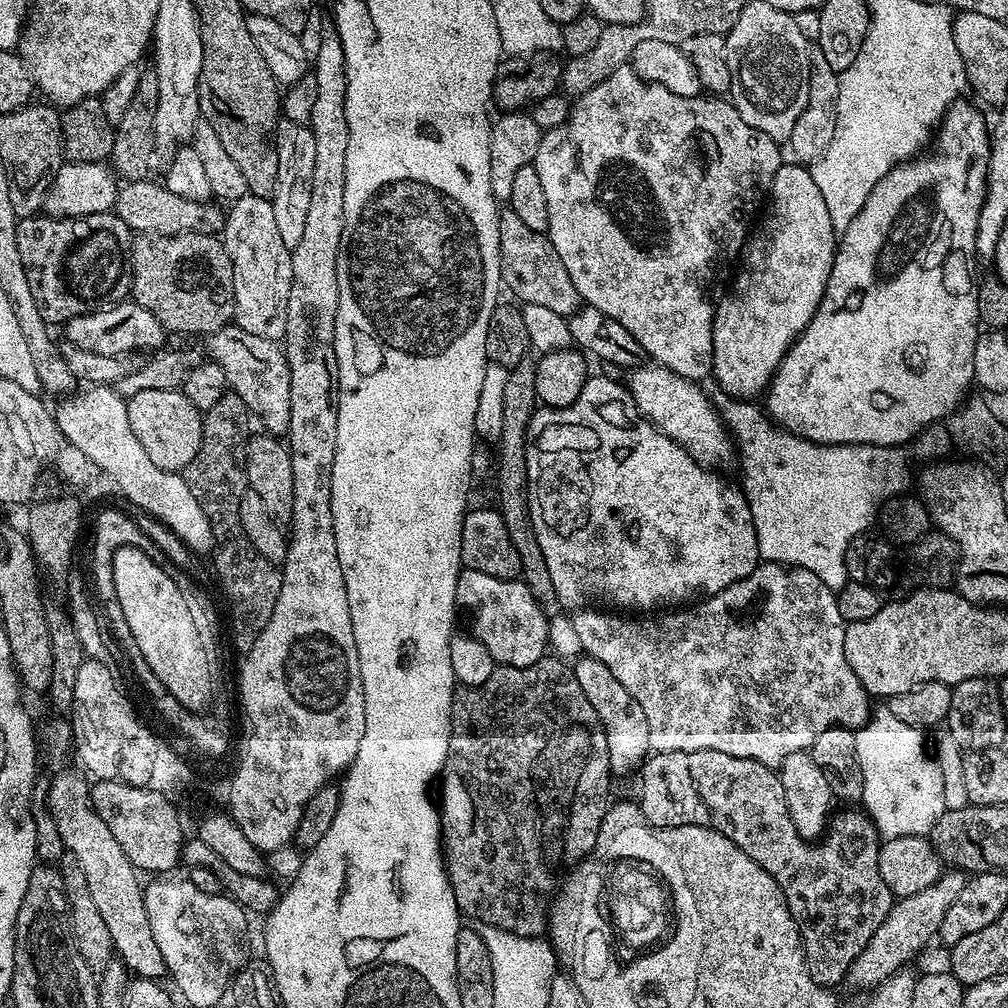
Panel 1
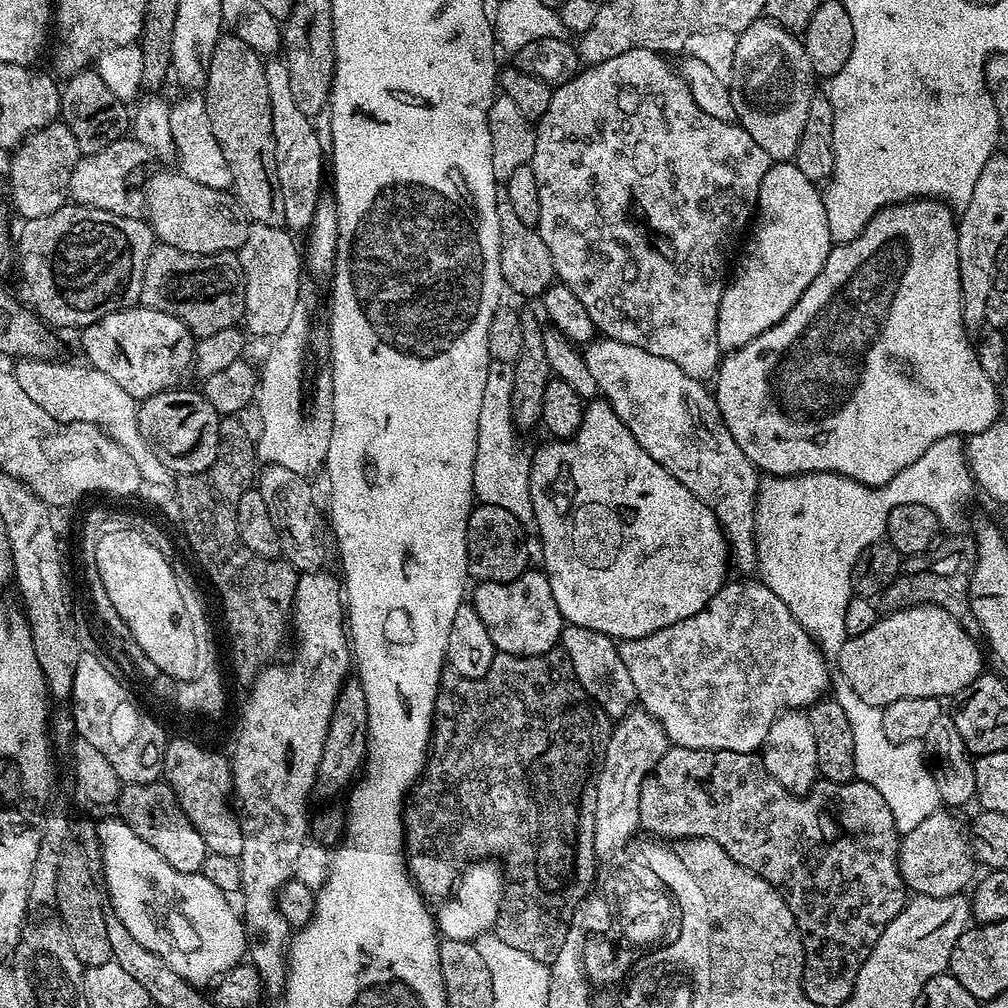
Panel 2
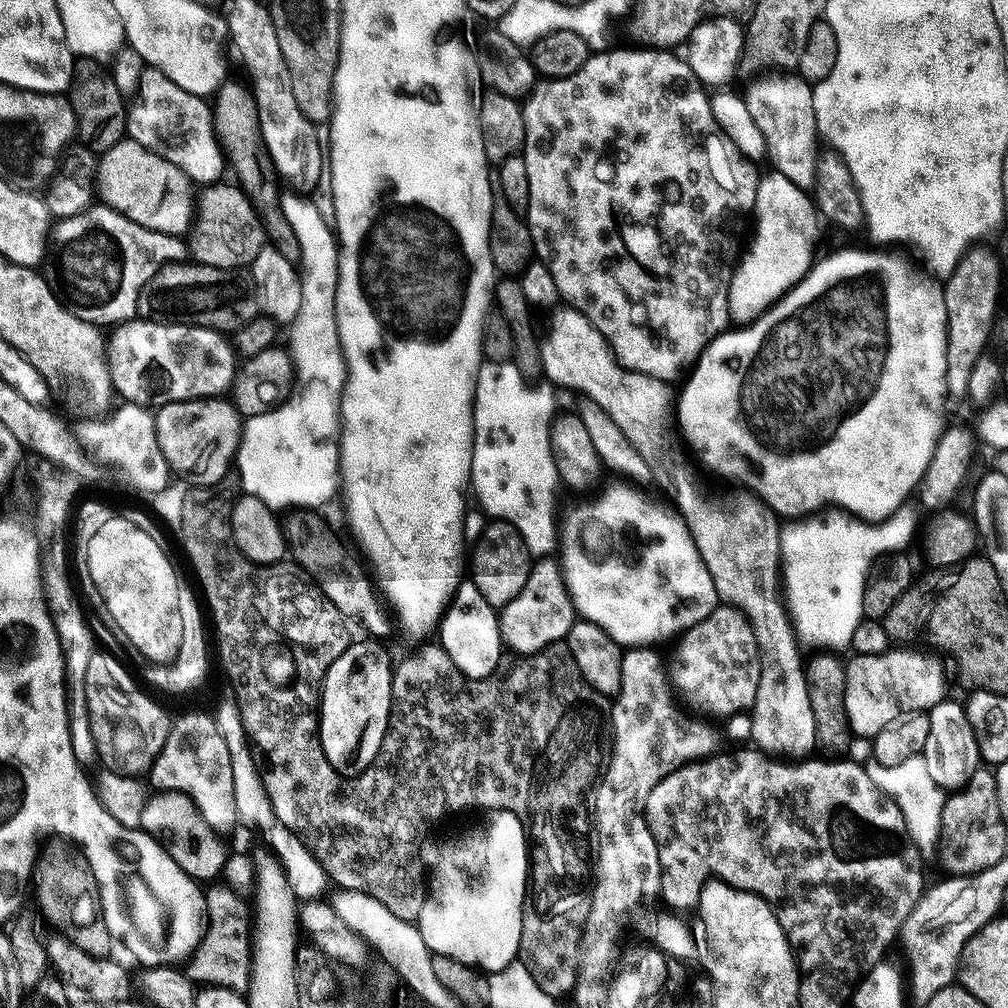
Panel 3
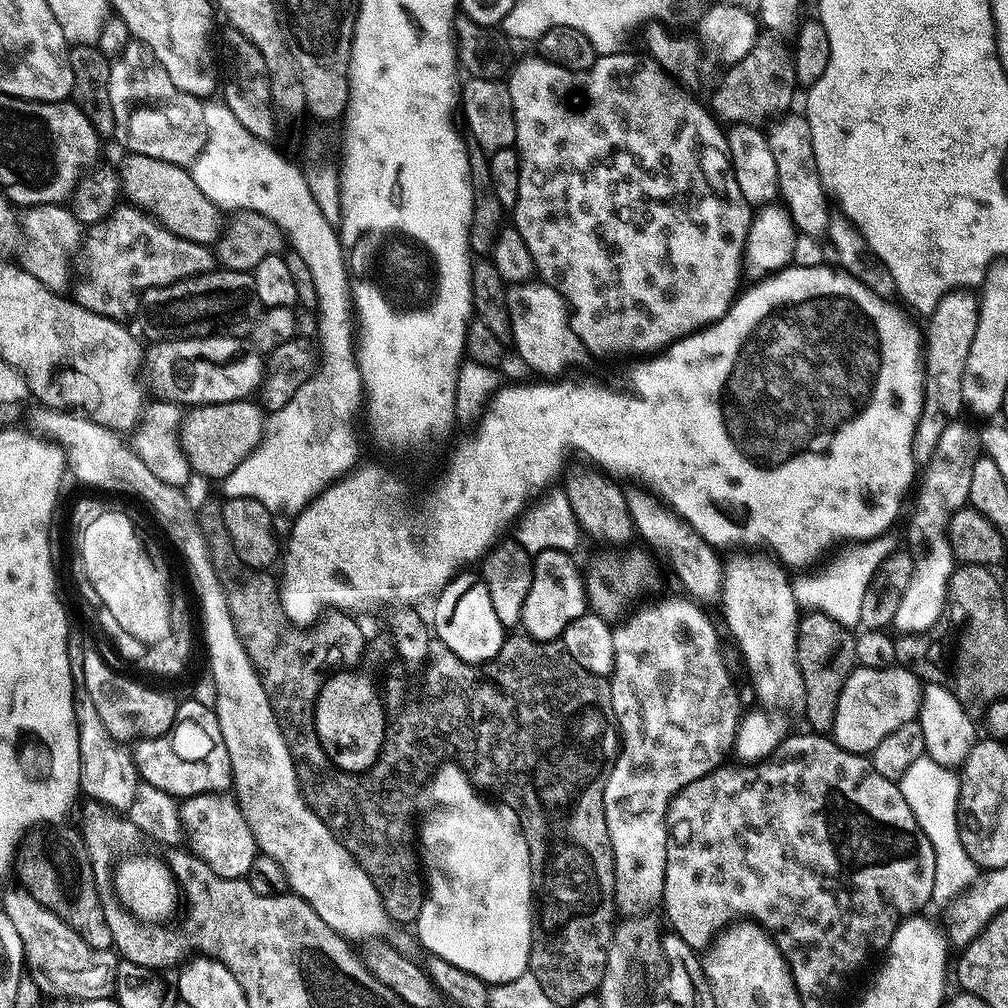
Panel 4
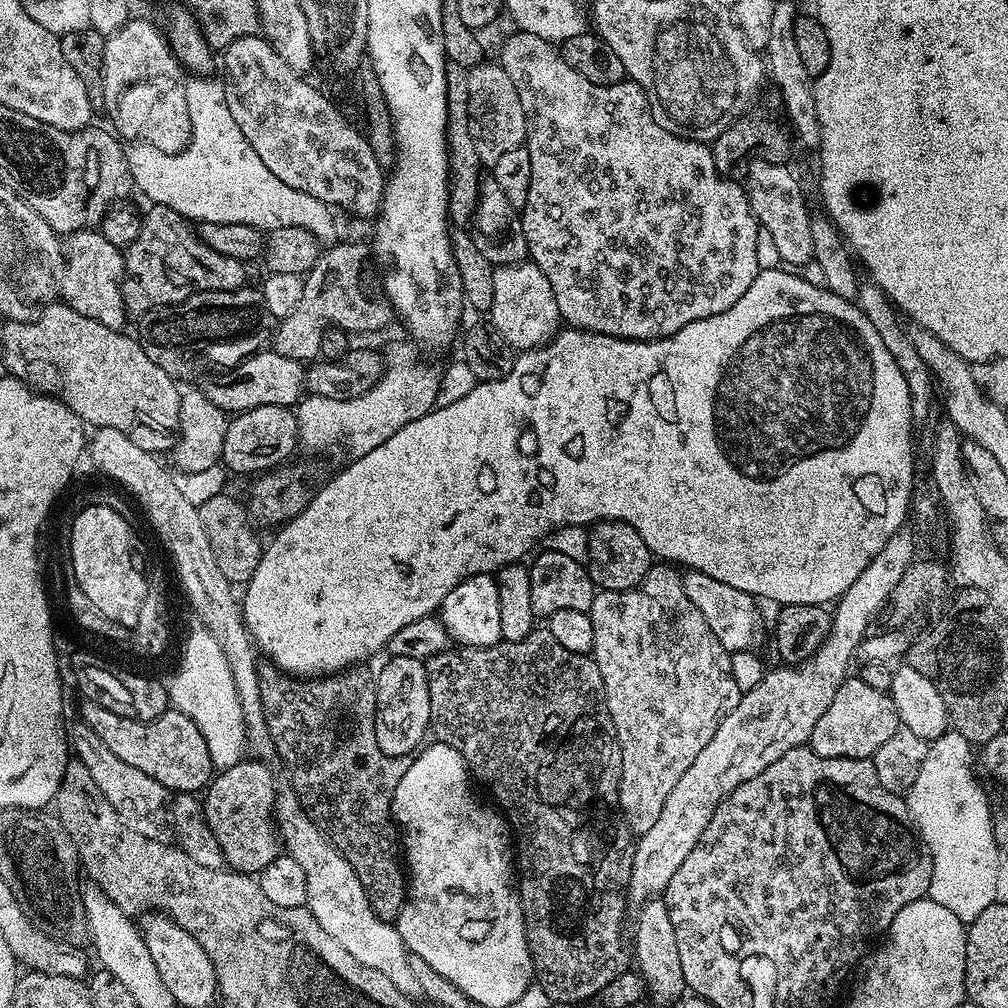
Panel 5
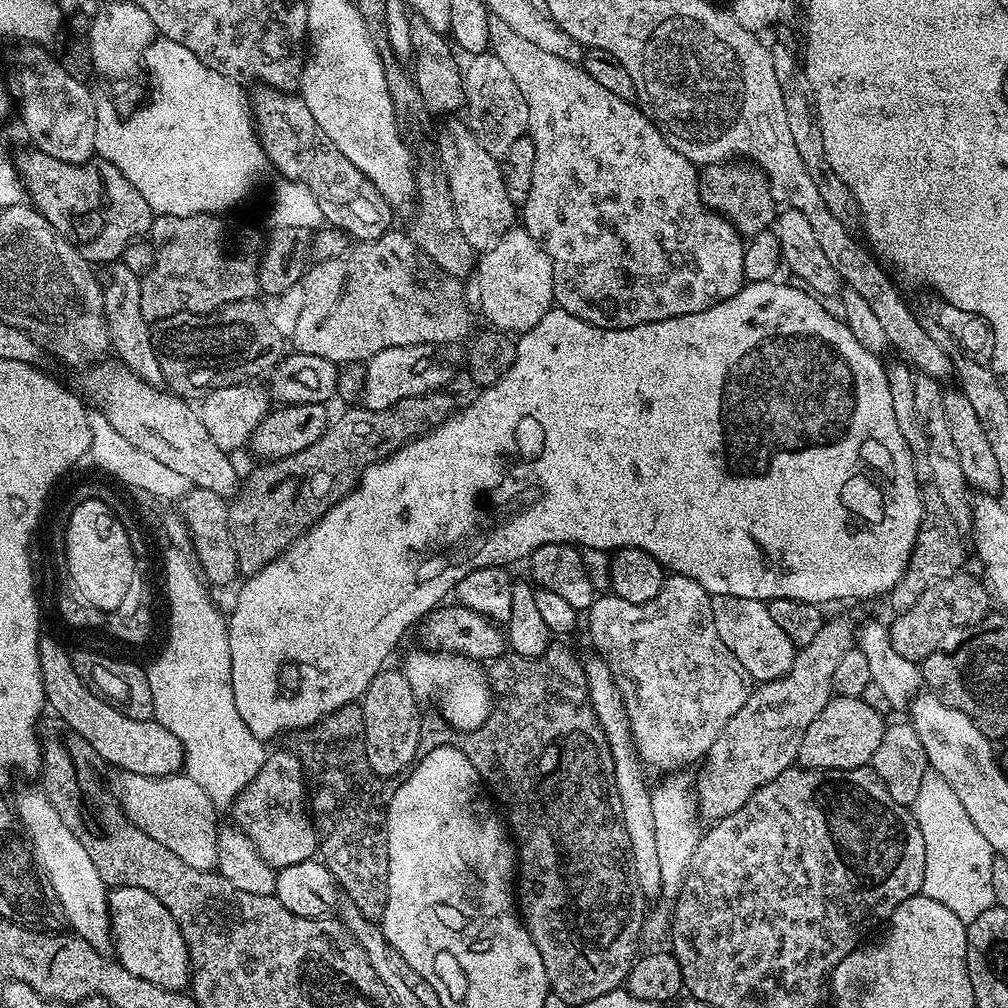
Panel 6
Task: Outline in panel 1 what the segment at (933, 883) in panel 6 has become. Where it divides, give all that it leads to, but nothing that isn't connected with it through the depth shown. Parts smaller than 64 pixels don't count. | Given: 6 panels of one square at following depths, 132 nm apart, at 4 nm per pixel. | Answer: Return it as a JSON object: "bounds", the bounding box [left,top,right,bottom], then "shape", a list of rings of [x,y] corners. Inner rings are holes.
{"bounds":[856,710,944,840],"shape":[[[887,710],[873,715],[863,728],[856,732],[858,762],[864,783],[863,811],[874,822],[884,840],[927,837],[944,811],[942,798],[942,772],[935,759],[928,757],[924,745],[925,729],[906,726]]]}

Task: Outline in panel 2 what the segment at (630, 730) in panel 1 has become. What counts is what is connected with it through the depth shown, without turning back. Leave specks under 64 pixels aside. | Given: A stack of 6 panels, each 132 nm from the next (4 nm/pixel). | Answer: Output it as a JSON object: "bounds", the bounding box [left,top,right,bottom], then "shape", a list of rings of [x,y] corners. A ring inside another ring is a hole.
{"bounds":[559,623,637,722],"shape":[[[565,623],[559,643],[562,645],[562,651],[570,658],[580,685],[609,718],[619,722],[633,711],[637,703],[634,678],[630,678],[630,670],[626,670],[626,662],[622,662],[620,649],[613,637],[602,634],[598,630],[590,630],[586,626]]]}

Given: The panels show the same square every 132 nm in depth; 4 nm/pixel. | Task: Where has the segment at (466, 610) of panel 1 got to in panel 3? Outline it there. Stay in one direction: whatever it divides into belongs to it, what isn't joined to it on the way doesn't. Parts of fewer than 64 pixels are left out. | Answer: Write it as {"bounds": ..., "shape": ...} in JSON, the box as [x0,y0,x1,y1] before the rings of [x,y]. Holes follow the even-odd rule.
{"bounds":[498,558,578,656],"shape":[[[552,558],[537,559],[530,570],[526,586],[522,586],[520,593],[499,609],[498,615],[503,647],[513,653],[529,656],[545,651],[551,644],[561,643],[572,629],[578,613],[568,596],[559,563]]]}

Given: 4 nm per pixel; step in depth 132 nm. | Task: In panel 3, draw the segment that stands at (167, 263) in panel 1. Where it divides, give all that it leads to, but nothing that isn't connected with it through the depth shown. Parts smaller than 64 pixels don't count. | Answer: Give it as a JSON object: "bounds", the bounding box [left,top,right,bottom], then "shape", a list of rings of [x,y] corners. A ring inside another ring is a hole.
{"bounds":[136,262,260,334],"shape":[[[173,262],[162,265],[150,282],[142,286],[136,310],[144,318],[153,316],[164,322],[235,334],[256,319],[260,307],[256,301],[256,288],[247,271],[215,268],[195,262]]]}

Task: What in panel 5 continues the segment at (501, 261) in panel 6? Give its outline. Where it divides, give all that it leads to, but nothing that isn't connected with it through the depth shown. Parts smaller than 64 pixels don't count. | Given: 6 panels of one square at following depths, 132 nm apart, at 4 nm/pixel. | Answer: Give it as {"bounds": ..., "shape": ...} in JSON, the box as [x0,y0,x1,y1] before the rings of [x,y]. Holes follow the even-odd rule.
{"bounds":[490,262,562,350],"shape":[[[525,262],[523,264],[499,265],[493,276],[494,300],[490,307],[490,313],[492,313],[491,327],[496,328],[498,334],[502,334],[502,338],[506,338],[506,342],[510,342],[510,346],[517,350],[539,348],[540,345],[547,344],[556,335],[562,321],[558,310],[558,302],[554,298],[554,290],[546,278],[546,274],[542,274],[542,270],[538,270],[536,264]]]}

